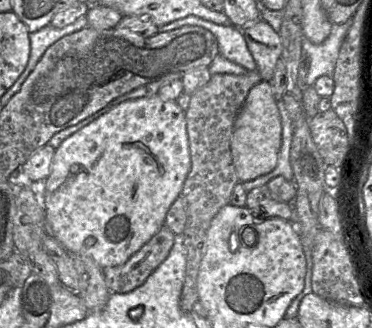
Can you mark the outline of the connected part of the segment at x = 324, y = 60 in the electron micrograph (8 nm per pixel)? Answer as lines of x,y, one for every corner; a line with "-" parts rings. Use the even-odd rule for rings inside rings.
352,18
342,24
332,24
329,36
321,44
313,44
303,34
303,55
310,60
306,86
313,86
320,76
332,76
342,42
352,24

